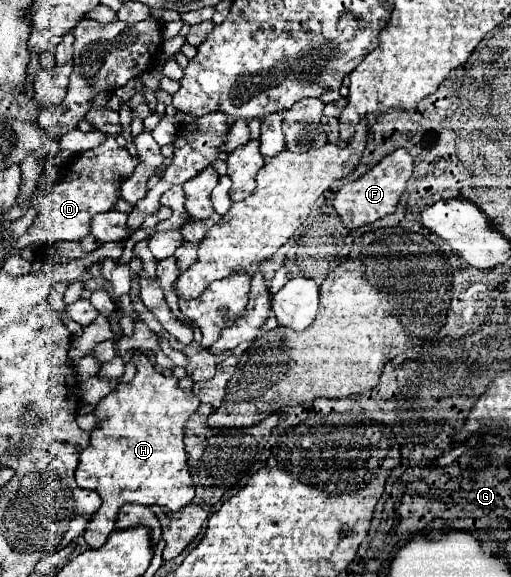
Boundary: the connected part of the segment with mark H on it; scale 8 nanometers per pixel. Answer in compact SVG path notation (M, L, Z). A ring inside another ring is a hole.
M139 350L133 352L131 362L135 362L137 366L135 378L127 384L119 380L115 390L97 402L93 414L99 418L99 424L91 430L89 448L81 452L79 466L75 472L77 486L95 490L103 500L99 510L91 516L83 532L83 538L91 548L99 548L107 540L107 536L115 530L115 516L121 504L125 502L137 502L145 506L163 504L163 506L169 506L171 510L179 510L187 506L195 496L193 480L187 468L187 454L183 448L183 428L185 428L187 418L193 412L197 412L201 402L191 392L181 390L177 378L165 378L163 374L155 372L153 364L143 352Z

